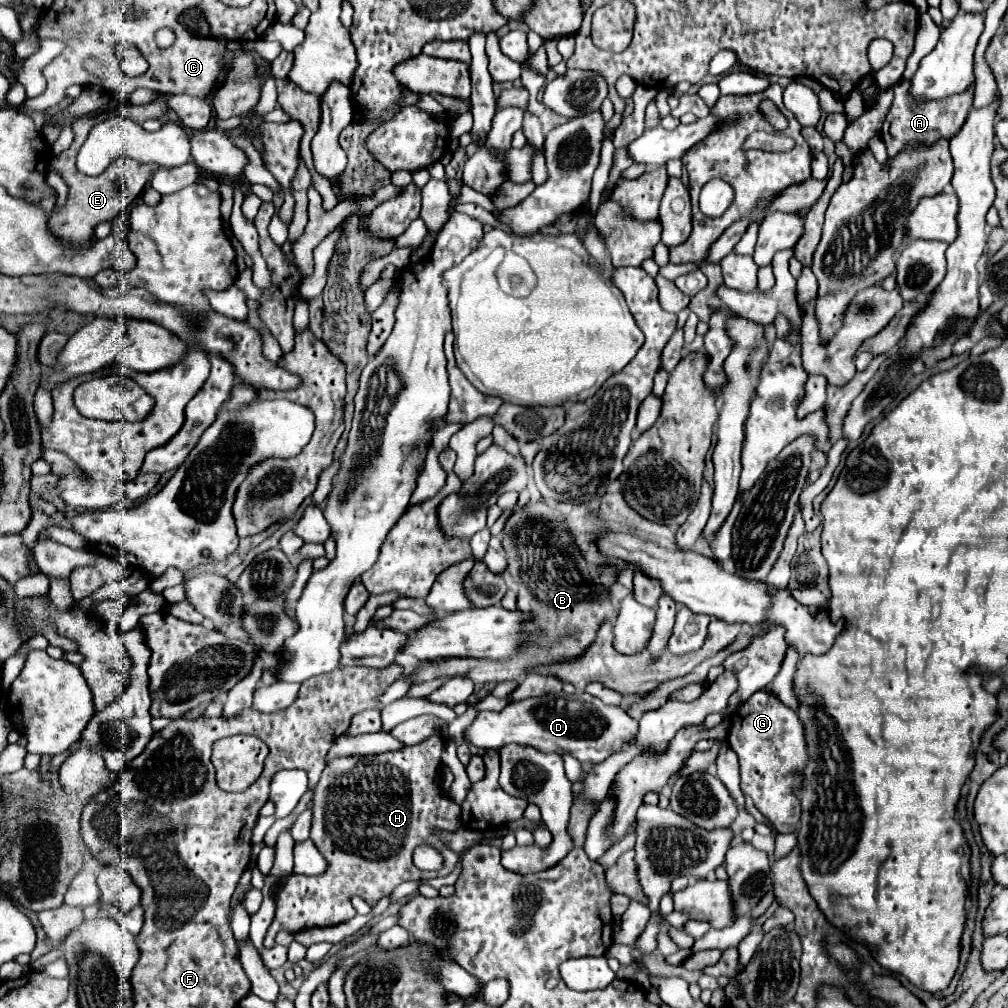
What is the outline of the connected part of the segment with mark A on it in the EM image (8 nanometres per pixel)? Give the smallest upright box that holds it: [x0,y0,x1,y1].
[882,79,972,159]

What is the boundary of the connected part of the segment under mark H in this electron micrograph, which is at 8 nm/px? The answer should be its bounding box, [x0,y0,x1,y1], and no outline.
[264,735,460,947]

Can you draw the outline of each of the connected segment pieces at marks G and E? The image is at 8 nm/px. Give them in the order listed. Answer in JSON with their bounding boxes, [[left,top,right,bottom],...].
[[728,691,810,833],[50,111,150,247]]

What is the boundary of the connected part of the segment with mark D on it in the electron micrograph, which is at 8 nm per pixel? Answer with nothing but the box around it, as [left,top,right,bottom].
[466,693,638,765]

